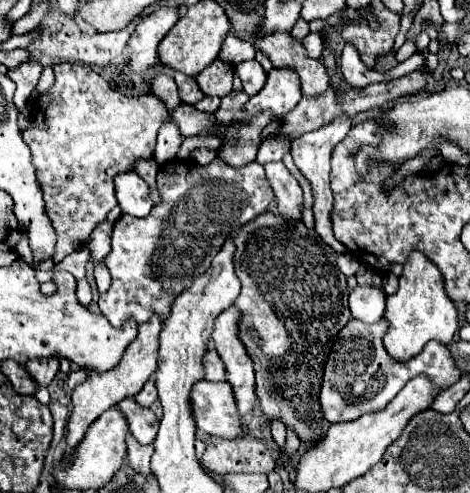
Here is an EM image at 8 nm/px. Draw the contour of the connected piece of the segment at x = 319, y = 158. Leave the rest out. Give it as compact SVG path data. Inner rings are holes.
M339 115L335 117L329 125L325 125L325 129L317 129L317 131L311 131L311 133L305 133L301 135L299 139L291 141L291 157L297 165L297 169L309 179L311 187L313 187L313 215L315 215L315 229L317 233L323 237L323 241L327 245L331 245L339 255L343 255L347 249L343 243L339 243L335 237L333 237L333 229L331 229L331 213L333 213L333 193L331 193L331 187L329 187L329 171L331 171L331 151L335 149L335 145L345 139L345 135L349 133L351 129L351 117L349 115Z

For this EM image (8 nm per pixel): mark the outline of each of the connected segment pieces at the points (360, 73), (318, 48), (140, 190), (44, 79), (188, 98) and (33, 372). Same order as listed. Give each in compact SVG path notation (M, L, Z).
M345 43L345 47L343 47L343 53L341 53L341 73L343 73L343 79L351 87L357 87L357 89L367 87L371 83L391 81L391 75L379 73L379 71L373 71L369 67L365 67L361 57L359 57L359 51L351 43Z
M319 33L307 35L307 37L303 39L303 45L305 45L309 57L313 57L313 59L319 59L319 57L321 57L321 51L323 51L323 39L321 39Z
M135 171L119 173L115 177L115 195L121 211L135 217L147 217L153 207L153 201L149 197L149 185Z
M45 67L45 69L43 69L43 75L41 75L39 83L37 83L37 99L43 97L43 91L45 91L45 89L51 89L53 83L55 83L53 69L51 69L51 67Z
M177 71L177 73L175 73L175 83L177 83L177 87L179 87L179 97L181 97L181 101L187 103L187 105L195 105L195 103L199 103L199 101L205 97L205 95L201 93L195 77L189 77L189 75Z
M53 357L49 361L27 361L25 369L39 387L47 387L59 371L59 361Z

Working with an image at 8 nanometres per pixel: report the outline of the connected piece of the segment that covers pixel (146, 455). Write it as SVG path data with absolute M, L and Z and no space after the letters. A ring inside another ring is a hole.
M131 433L127 435L127 447L129 447L129 451L127 451L129 465L133 467L135 473L147 477L151 473L149 461L151 461L151 455L153 455L153 447L151 445L139 445L137 439Z

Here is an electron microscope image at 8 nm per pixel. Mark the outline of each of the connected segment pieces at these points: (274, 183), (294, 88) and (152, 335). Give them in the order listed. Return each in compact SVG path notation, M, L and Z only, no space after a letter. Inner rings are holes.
M283 161L267 163L265 171L267 171L267 181L277 199L277 209L287 217L301 217L299 209L303 203L303 191L297 179L287 171Z
M271 69L265 87L243 105L243 111L249 115L271 111L275 117L283 117L297 105L299 99L299 77L291 69Z
M153 317L153 321L141 323L139 325L139 335L137 339L125 349L125 355L121 359L121 363L117 367L113 367L111 371L105 373L89 373L87 381L77 387L73 391L73 409L69 415L69 423L67 423L67 433L65 433L65 461L69 461L77 449L77 445L81 443L87 427L109 407L117 405L119 401L127 399L127 397L135 397L145 381L157 371L157 345L159 345L159 333L161 333L161 323L157 321L157 317Z

